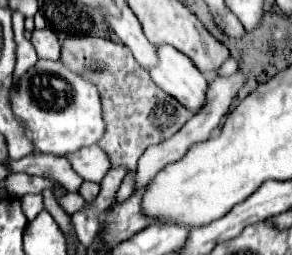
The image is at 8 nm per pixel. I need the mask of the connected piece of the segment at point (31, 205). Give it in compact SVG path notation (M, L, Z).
M23 195L19 201L21 201L23 213L29 221L35 219L39 215L39 211L43 209L43 197L41 195Z

